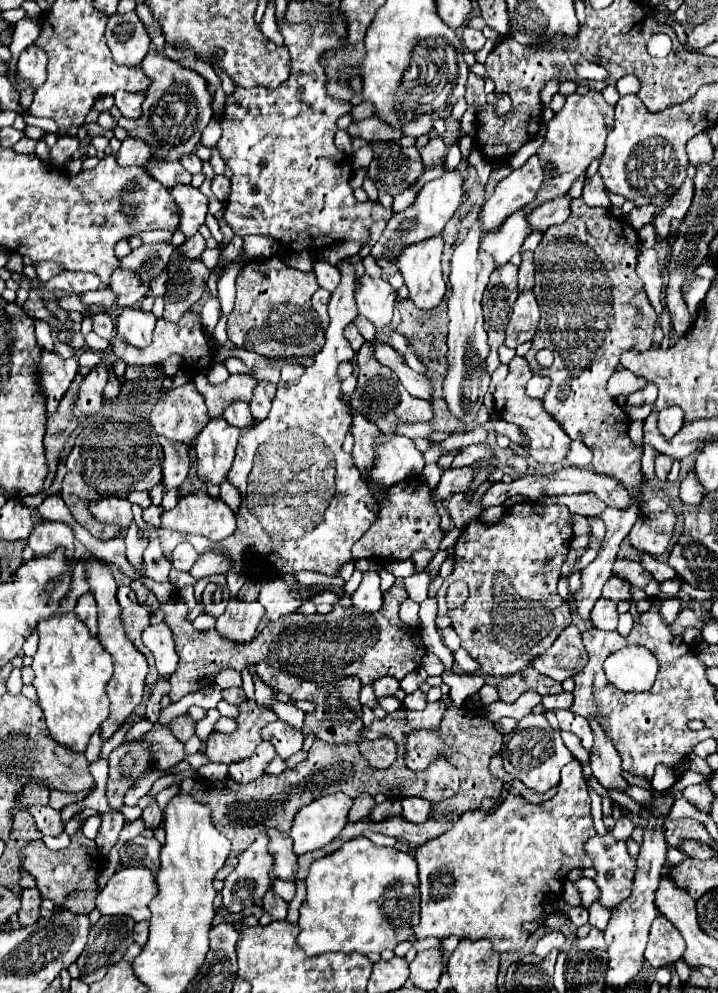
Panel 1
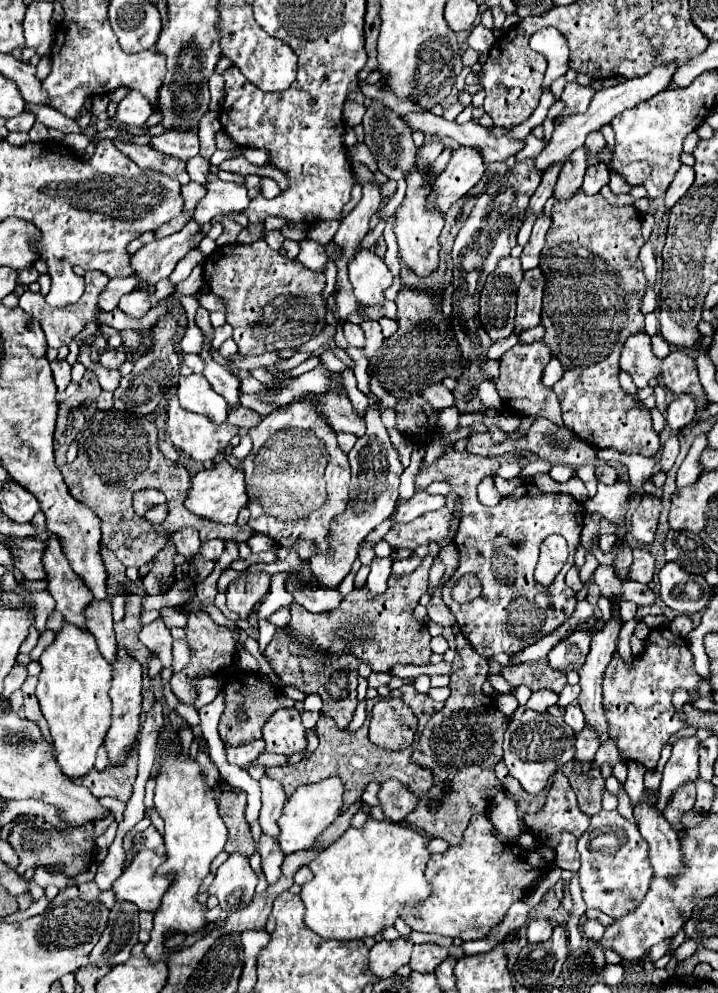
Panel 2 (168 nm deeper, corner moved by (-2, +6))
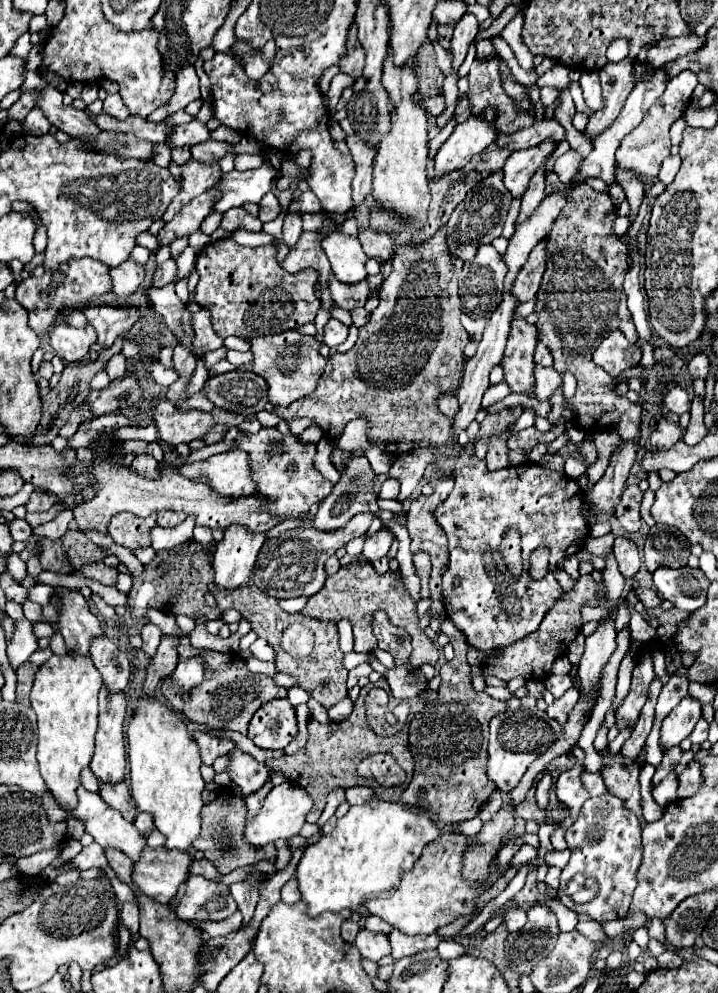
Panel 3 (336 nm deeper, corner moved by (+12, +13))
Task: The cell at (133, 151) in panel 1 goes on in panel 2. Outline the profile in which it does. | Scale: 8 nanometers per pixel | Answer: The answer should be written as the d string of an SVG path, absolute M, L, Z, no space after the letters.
M165 132L151 138L151 148L179 160L189 160L199 154L199 138L195 132Z

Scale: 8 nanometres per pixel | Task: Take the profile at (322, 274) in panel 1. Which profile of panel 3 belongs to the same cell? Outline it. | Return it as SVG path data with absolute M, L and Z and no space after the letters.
M285 213L285 219L283 219L283 241L293 247L301 235L301 215L299 213Z

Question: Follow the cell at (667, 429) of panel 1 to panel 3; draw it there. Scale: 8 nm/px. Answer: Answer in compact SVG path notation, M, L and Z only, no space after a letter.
M673 387L671 391L665 393L663 397L663 405L669 413L675 413L675 415L683 415L691 409L691 399L687 399L687 391L681 389L681 387Z

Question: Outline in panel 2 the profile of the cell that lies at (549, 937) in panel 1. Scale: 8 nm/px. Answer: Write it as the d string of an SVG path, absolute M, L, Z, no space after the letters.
M533 920L527 926L527 940L529 944L541 944L551 938L551 932L553 932L553 926L547 920Z

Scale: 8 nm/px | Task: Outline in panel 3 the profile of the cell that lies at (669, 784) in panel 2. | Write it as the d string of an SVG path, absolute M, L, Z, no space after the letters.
M683 697L681 703L663 719L661 725L661 743L665 749L679 745L685 737L691 735L697 719L701 717L701 703L691 697Z

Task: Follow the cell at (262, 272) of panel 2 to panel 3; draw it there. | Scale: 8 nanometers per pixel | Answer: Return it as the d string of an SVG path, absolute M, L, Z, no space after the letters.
M233 239L225 241L215 241L201 249L197 255L195 263L201 279L197 283L197 303L203 307L209 307L213 317L213 331L225 339L229 335L249 339L249 337L261 337L261 335L271 335L271 333L281 333L285 329L299 329L301 325L309 323L315 319L315 313L319 309L319 299L315 297L315 281L317 281L317 271L305 269L295 275L289 275L281 265L277 263L277 245L267 245L267 247L241 247Z

